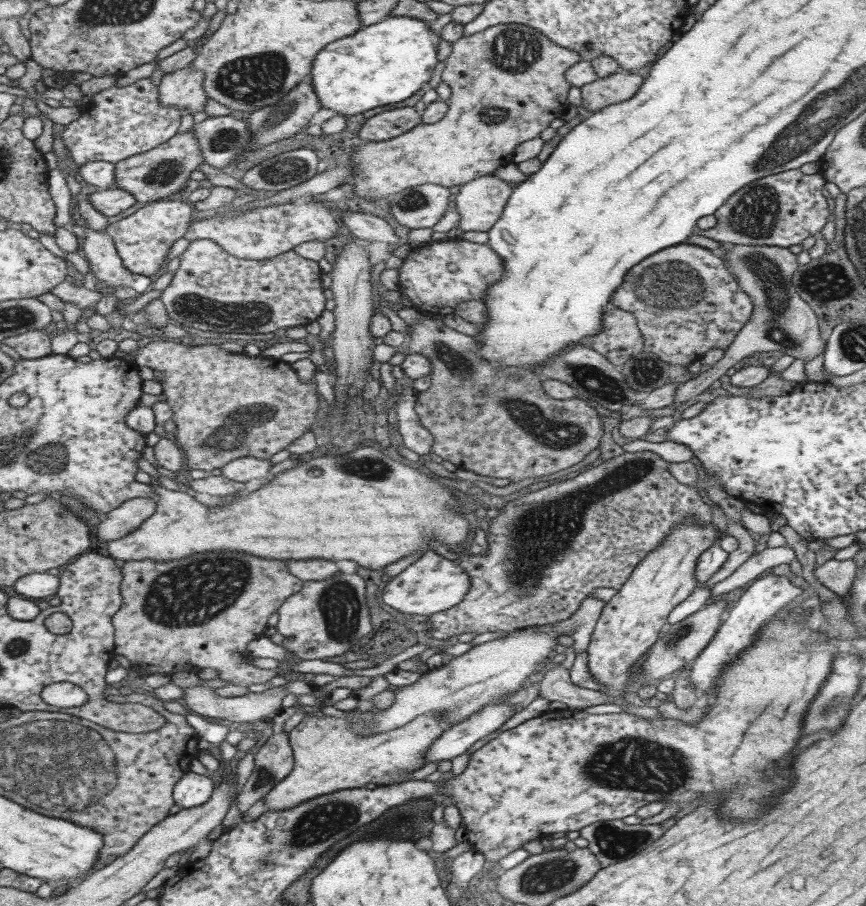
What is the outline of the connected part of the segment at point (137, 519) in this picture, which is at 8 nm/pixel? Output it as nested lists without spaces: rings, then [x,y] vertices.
[[[158,497],[131,498],[118,508],[106,513],[106,518],[96,528],[96,538],[100,542],[118,540],[136,530],[154,511]]]

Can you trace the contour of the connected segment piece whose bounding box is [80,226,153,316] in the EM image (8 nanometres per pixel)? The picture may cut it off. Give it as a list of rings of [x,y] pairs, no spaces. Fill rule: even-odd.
[[[84,226],[82,231],[84,237],[80,241],[80,248],[86,253],[86,258],[89,262],[89,270],[94,274],[94,278],[96,278],[97,282],[103,282],[103,284],[105,284],[105,287],[101,289],[97,288],[101,297],[96,303],[96,312],[105,316],[112,313],[117,306],[118,299],[115,295],[115,290],[119,288],[119,286],[129,286],[130,288],[134,288],[136,292],[141,293],[153,282],[150,277],[133,273],[124,266],[123,260],[117,253],[117,248],[114,246],[113,238],[105,232],[105,230],[92,230],[90,227]]]

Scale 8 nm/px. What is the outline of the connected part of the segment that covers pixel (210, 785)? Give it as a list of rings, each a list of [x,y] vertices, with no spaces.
[[[190,771],[175,784],[173,790],[175,804],[181,809],[200,806],[211,797],[215,785],[216,779],[212,776],[207,777]]]

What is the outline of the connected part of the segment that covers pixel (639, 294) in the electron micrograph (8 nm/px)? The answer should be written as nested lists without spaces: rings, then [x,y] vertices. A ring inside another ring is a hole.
[[[684,242],[673,247],[668,247],[656,252],[652,256],[645,258],[642,262],[634,265],[634,268],[630,268],[629,272],[625,274],[625,279],[618,285],[618,288],[613,292],[609,302],[617,306],[626,312],[631,312],[636,319],[639,326],[640,334],[644,339],[644,350],[654,353],[660,360],[667,362],[668,364],[684,364],[688,365],[694,360],[699,360],[706,355],[708,350],[712,349],[727,349],[731,342],[735,339],[737,332],[746,321],[751,317],[753,311],[753,304],[751,298],[740,288],[740,285],[735,281],[735,278],[729,272],[729,269],[725,266],[724,260],[720,257],[719,253],[711,251],[703,247],[691,244],[690,242]]]

